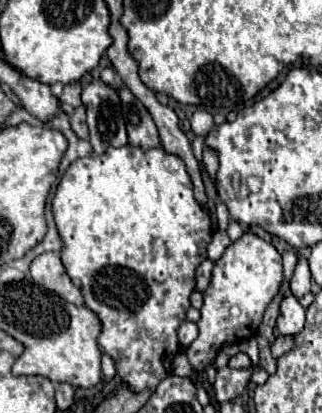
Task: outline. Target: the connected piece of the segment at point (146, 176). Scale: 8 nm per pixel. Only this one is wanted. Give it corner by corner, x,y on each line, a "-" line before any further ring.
131,144
115,148
109,146
101,156
89,154
85,158
77,158
61,176
61,182
57,184
57,192
51,204
53,210
53,218
55,218
55,226
59,232
59,238
63,242
61,248
61,262
65,266
67,276
71,278
71,282
75,282
75,286
79,286
79,290
83,292
85,298
85,306
89,310
93,310
101,322
101,332
99,332
99,344
105,348
105,352
115,360
115,368
117,374
121,376
121,380
133,390
139,392
143,388
151,388
155,390
155,386
171,372
171,362
173,356
179,352
179,342
177,342
177,328
179,324
185,320
185,312
189,308
189,296
195,290
195,268
207,258
207,244
211,242
211,218
209,214
197,204
197,200
193,198
193,184
191,178
183,166
183,160
167,154
163,148
151,148
151,150
141,150
135,148

